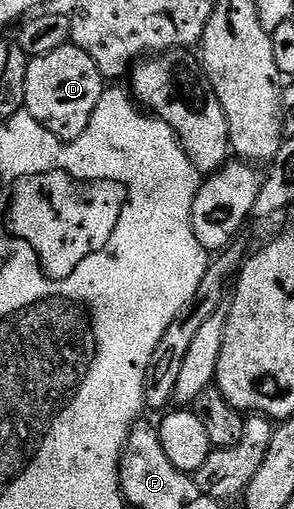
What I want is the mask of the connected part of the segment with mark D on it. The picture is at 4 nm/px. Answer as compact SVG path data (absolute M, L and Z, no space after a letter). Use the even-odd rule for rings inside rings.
M68 42L53 50L53 54L34 57L28 63L23 108L58 140L76 140L85 134L104 87L105 78L97 70L97 62L85 50Z

